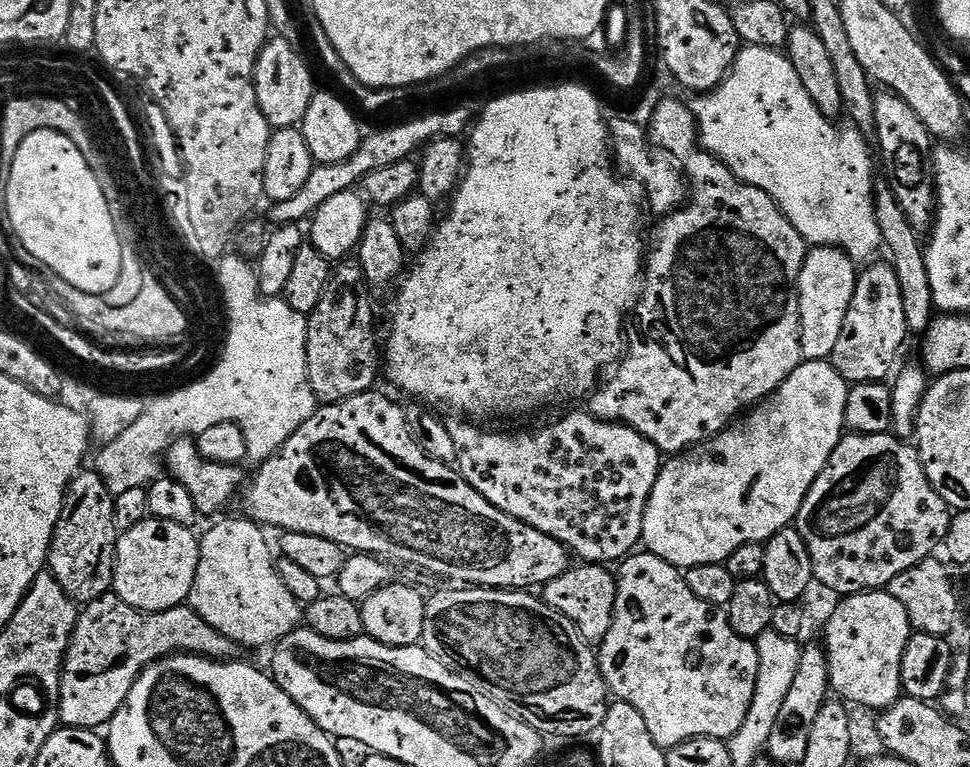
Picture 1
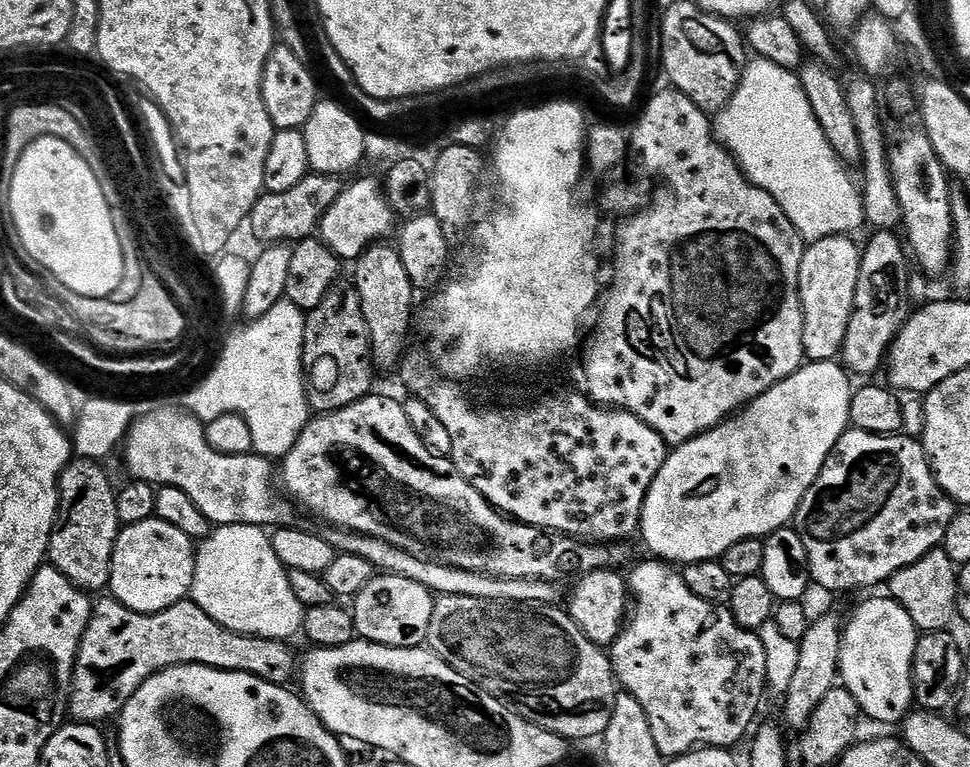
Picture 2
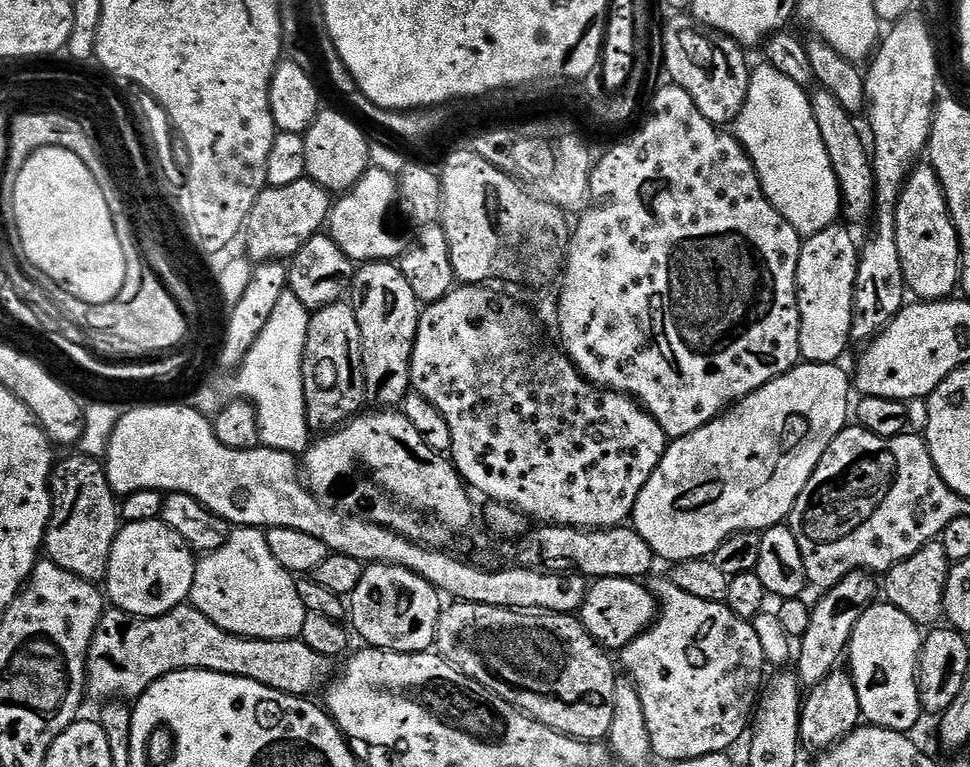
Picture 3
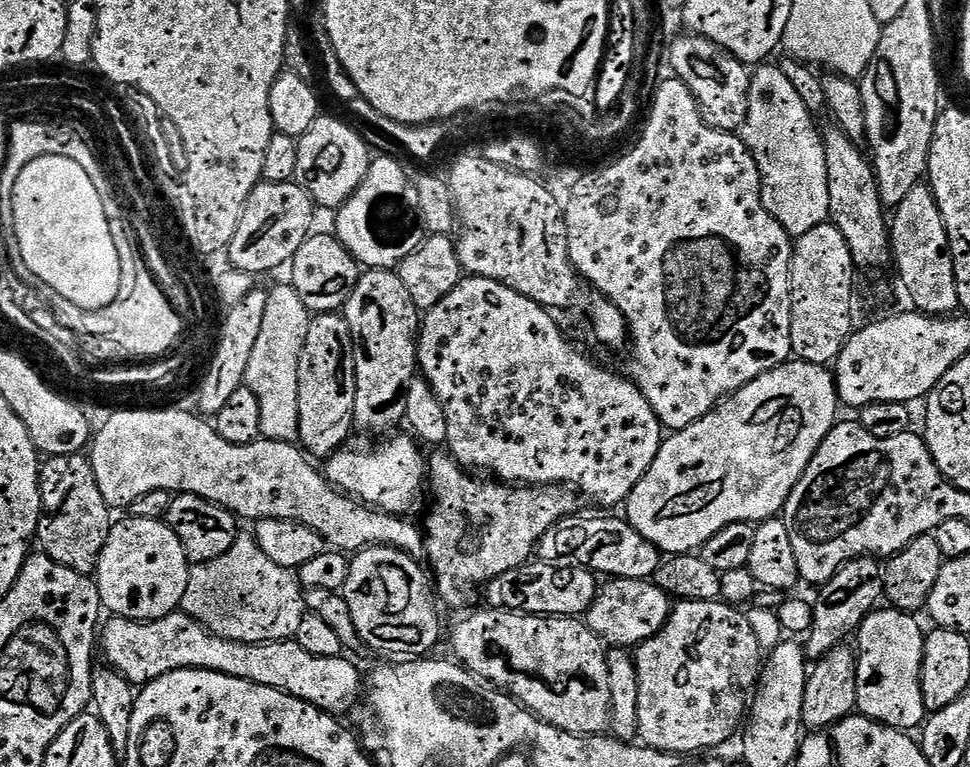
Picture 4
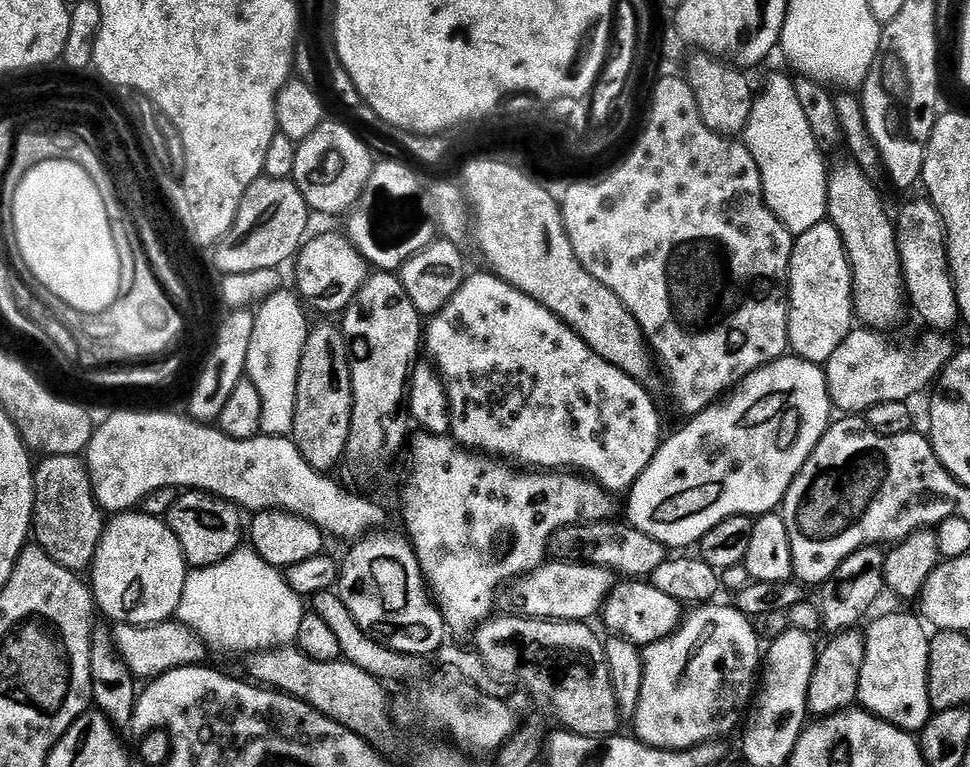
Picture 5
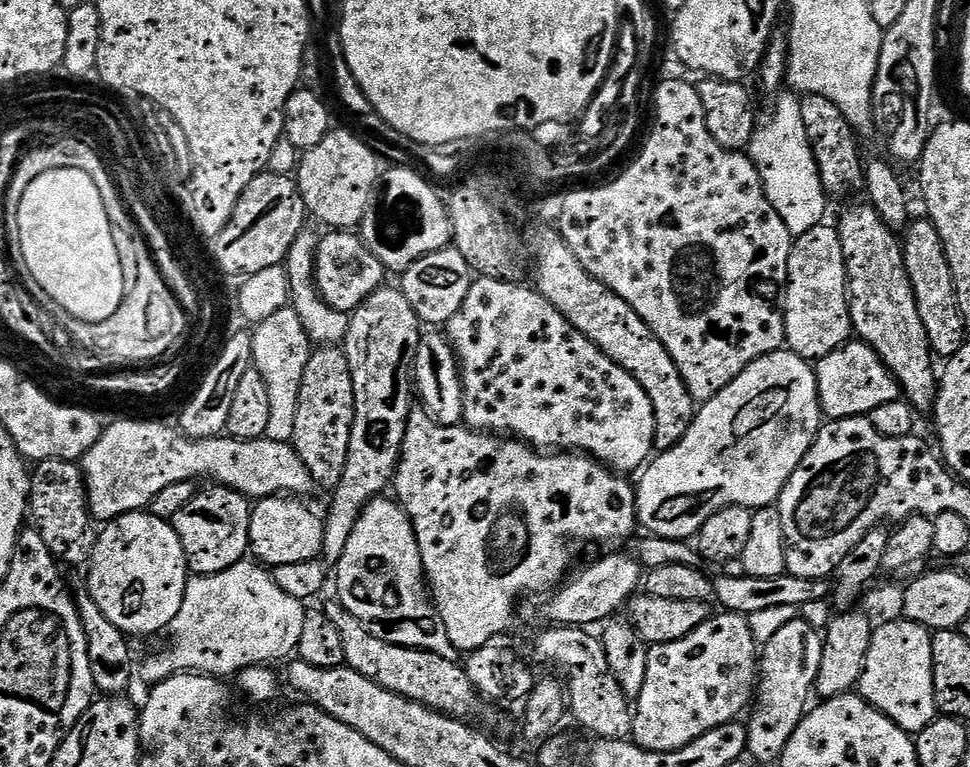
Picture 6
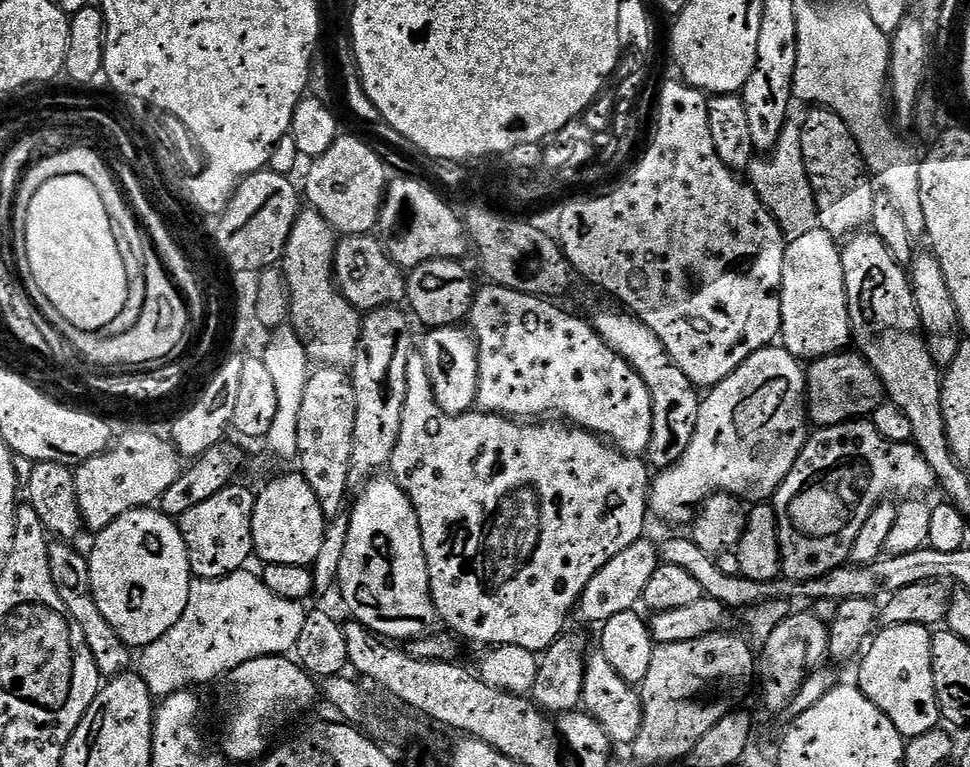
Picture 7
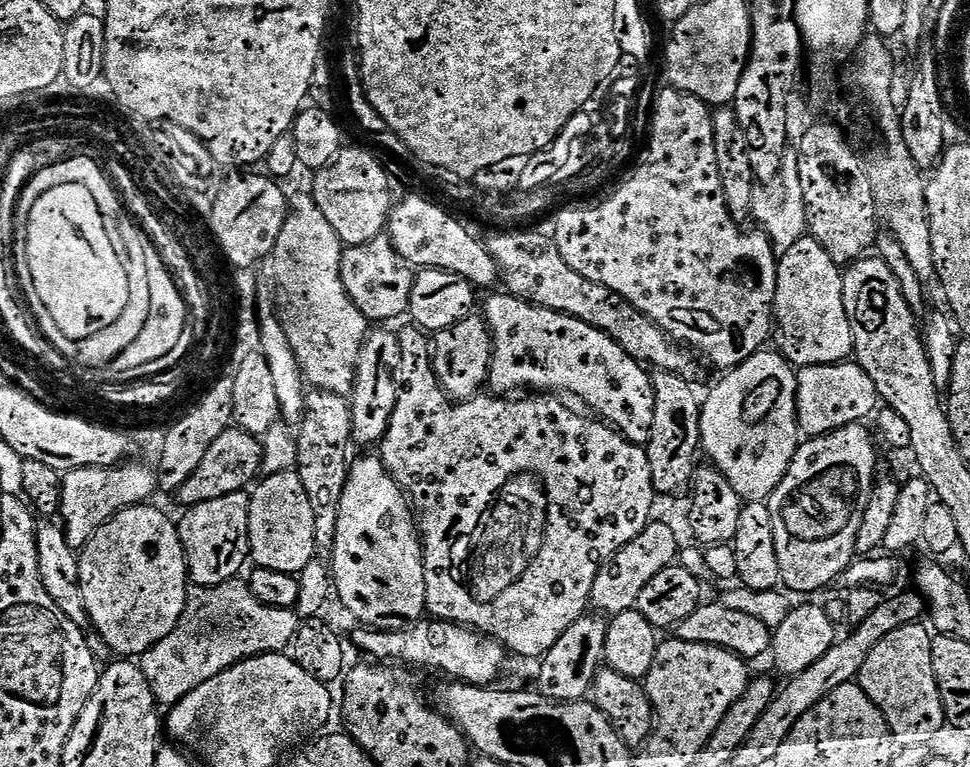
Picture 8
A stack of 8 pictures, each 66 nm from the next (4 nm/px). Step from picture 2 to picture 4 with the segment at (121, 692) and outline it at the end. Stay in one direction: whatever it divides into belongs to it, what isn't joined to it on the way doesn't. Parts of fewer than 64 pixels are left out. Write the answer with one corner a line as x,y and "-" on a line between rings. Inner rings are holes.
182,610
157,620
127,620
112,616
109,621
102,628
102,652
104,648
108,655
107,663
121,672
133,686
149,684
178,670
201,668
285,692
337,718
343,717
343,712
350,711
360,696
360,672
347,660
347,655
318,658
302,650
295,639
270,644
243,644
226,640
209,632

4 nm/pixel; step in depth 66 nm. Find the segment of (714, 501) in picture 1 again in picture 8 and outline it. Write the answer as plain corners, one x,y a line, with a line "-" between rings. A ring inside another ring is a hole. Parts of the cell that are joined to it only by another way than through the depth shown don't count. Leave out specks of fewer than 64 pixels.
761,350
749,356
737,368
731,369
721,382
724,392
752,392
752,397
745,402
744,408
725,414
720,437
715,436
714,425
705,423
702,428
703,451
712,455
711,463
748,502
767,501
771,497
801,447
802,427
796,419
797,369
779,351
768,351

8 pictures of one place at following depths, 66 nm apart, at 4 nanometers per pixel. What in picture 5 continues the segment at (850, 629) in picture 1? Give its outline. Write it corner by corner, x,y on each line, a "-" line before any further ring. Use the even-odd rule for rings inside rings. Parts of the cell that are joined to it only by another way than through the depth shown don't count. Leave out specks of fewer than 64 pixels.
892,612
889,616
878,617
866,629
865,648
870,648
870,660
865,660
862,666
858,697
859,703
873,716
889,724
900,722
903,732
913,734
928,725
922,720
928,720
932,712
928,697
928,666
922,666
917,659
906,664
906,654
928,654
928,640
920,624
922,620
919,615

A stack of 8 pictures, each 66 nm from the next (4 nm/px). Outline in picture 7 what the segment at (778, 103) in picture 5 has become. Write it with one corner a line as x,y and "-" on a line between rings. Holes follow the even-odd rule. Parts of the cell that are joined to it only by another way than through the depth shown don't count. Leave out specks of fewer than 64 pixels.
789,122
784,125
778,142
763,158
753,159
750,165
750,183
758,194
758,198
770,210
776,220
776,227
785,241
802,238
802,234
810,234
810,230
818,227
816,218
816,199
810,186
810,178
806,174
806,166
802,158
801,125

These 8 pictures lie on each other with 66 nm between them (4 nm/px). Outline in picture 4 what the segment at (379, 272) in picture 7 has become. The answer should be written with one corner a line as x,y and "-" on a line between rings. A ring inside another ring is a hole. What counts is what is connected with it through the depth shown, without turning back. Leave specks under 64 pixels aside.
317,231
298,246
298,254
290,262
293,290
312,314
336,314
350,298
354,286
358,286
362,275
360,261
353,258
350,250
335,235

